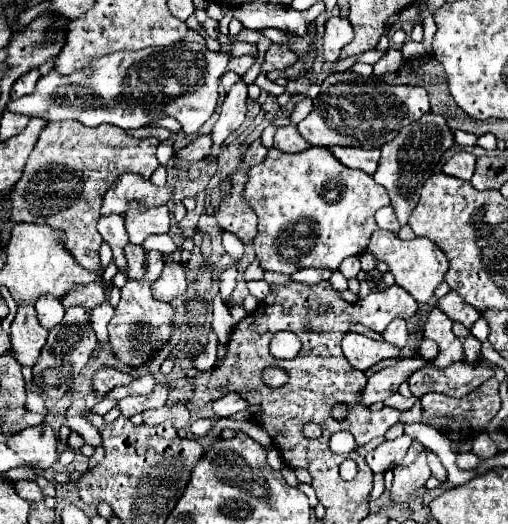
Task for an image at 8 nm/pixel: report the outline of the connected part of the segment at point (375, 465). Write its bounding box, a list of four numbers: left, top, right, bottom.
[366,434,410,472]

